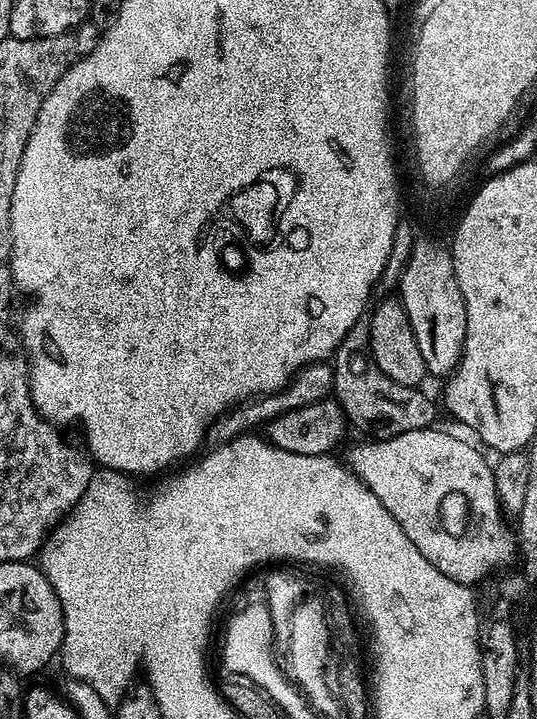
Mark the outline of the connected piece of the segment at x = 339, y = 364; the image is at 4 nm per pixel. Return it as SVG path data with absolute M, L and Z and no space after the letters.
M362 318L353 326L346 334L346 338L340 343L339 348L334 353L334 386L332 387L332 396L341 410L348 416L349 421L365 420L368 428L373 433L373 437L381 440L388 440L392 436L398 434L406 434L410 430L422 430L423 428L433 427L436 421L436 408L432 405L432 400L426 393L420 392L419 387L411 388L410 386L402 386L398 382L394 382L390 378L386 378L386 374L382 374L382 370L378 370L373 366L371 355L365 349L368 348L368 325L369 321Z

